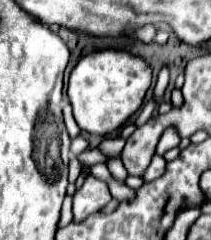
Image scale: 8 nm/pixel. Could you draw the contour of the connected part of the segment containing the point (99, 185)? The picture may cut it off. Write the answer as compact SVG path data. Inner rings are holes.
M88 173L84 179L84 185L74 195L74 205L72 205L74 221L76 223L84 221L88 215L100 211L110 201L112 201L112 193L108 189L108 183Z

